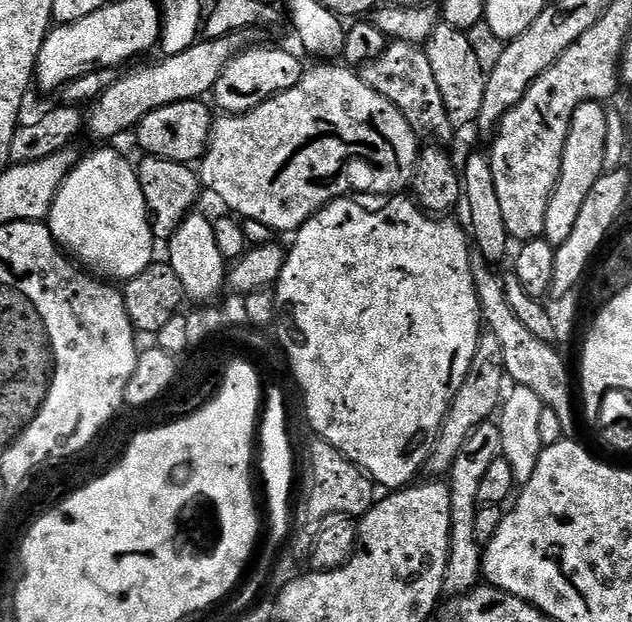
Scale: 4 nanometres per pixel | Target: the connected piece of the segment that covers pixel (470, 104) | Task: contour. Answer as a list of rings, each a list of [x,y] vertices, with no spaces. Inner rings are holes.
[[[446,24],[436,25],[435,31],[427,37],[425,51],[433,68],[434,79],[437,80],[438,91],[445,102],[449,120],[455,128],[461,126],[474,127],[479,121],[481,104],[485,100],[485,84],[488,71],[481,68],[473,47],[469,45],[466,30],[458,30]]]

